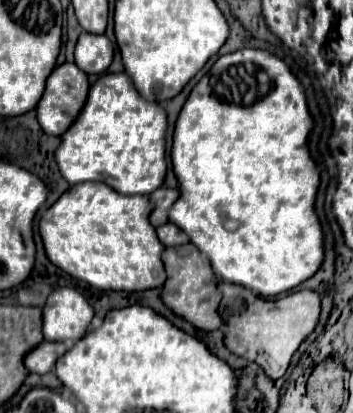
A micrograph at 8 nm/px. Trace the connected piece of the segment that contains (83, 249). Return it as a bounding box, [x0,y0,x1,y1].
[38,181,166,291]

